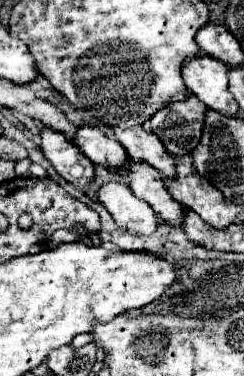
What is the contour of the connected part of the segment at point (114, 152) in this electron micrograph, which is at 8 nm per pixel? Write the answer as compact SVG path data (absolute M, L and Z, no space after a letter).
M82 125L82 127L78 127L74 143L82 149L82 153L92 163L104 165L104 167L108 167L112 171L116 171L116 167L128 163L126 149L116 139L104 135L104 131L98 125Z

